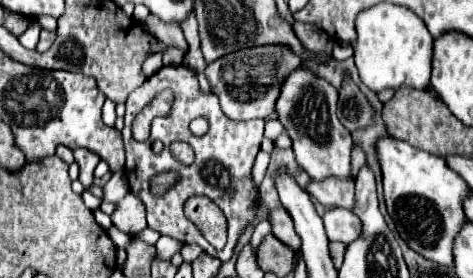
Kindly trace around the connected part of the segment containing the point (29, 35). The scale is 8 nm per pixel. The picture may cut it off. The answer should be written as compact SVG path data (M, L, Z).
M36 20L30 22L30 28L24 32L24 36L18 36L18 40L26 46L26 48L36 48L38 44L38 34L40 34L40 24Z

